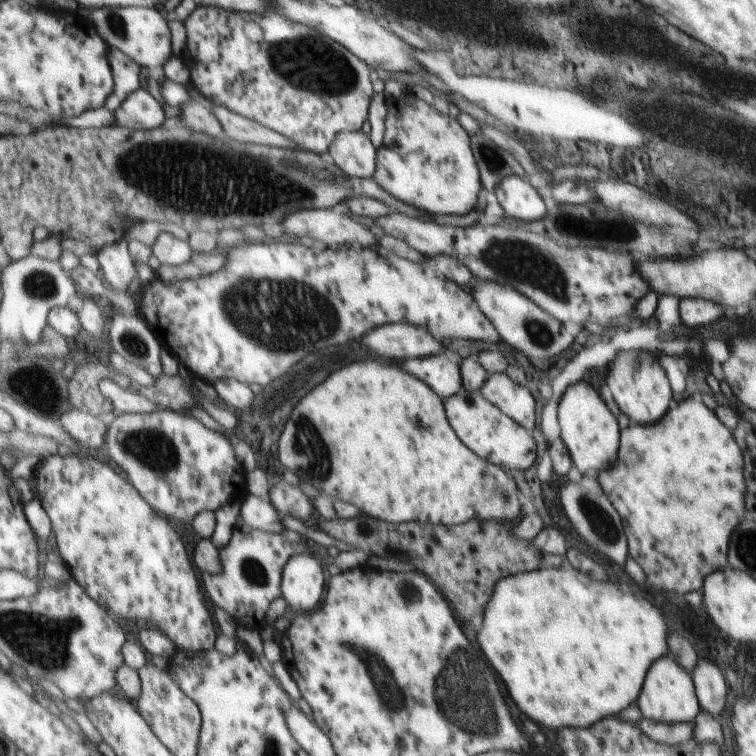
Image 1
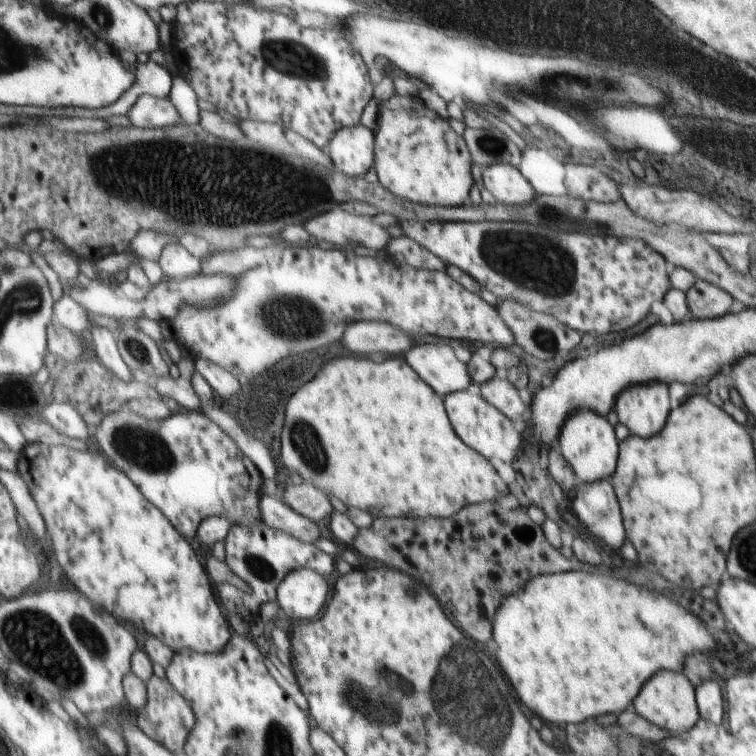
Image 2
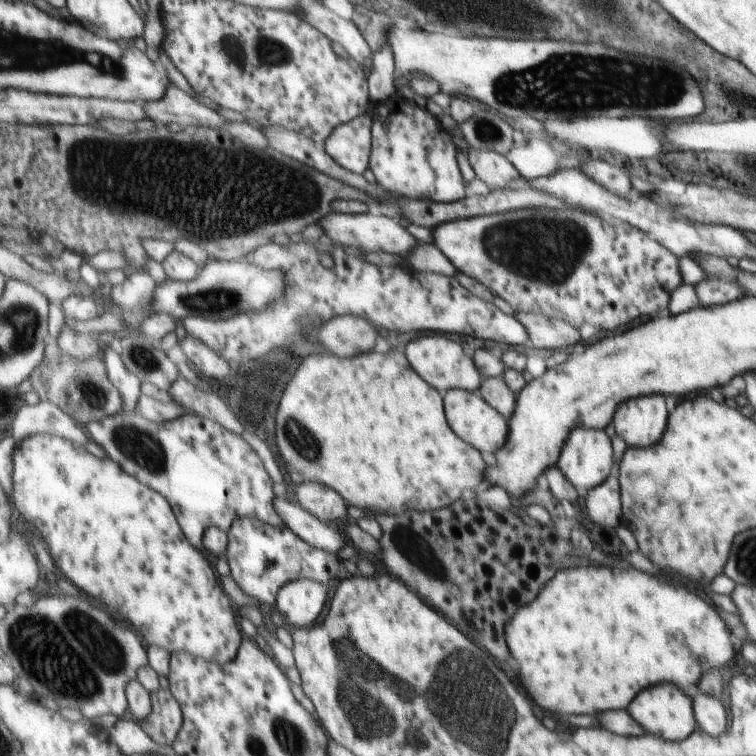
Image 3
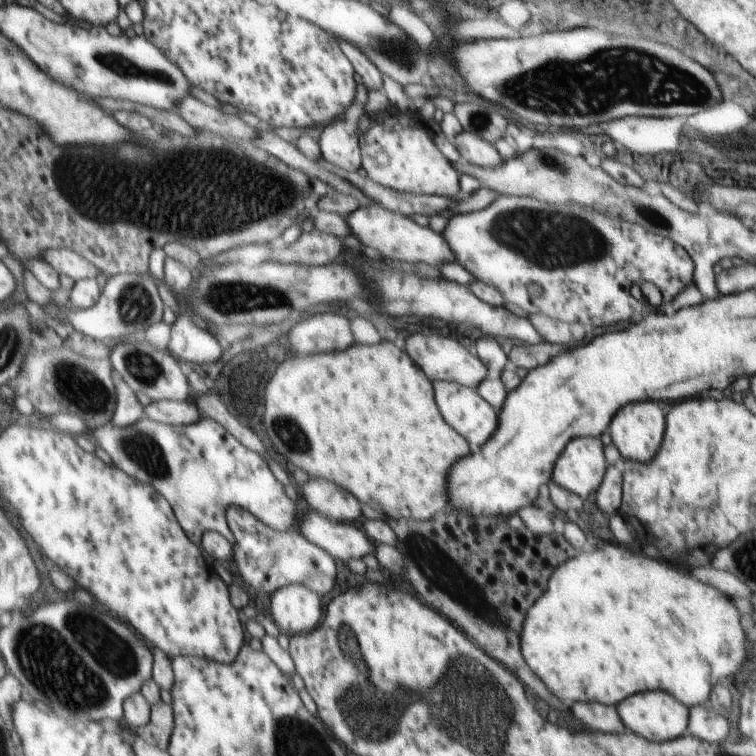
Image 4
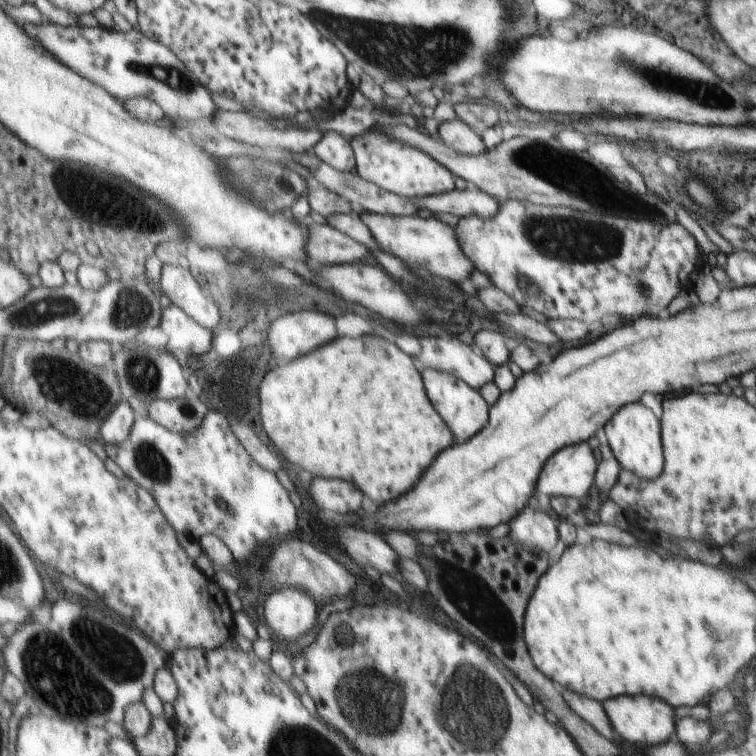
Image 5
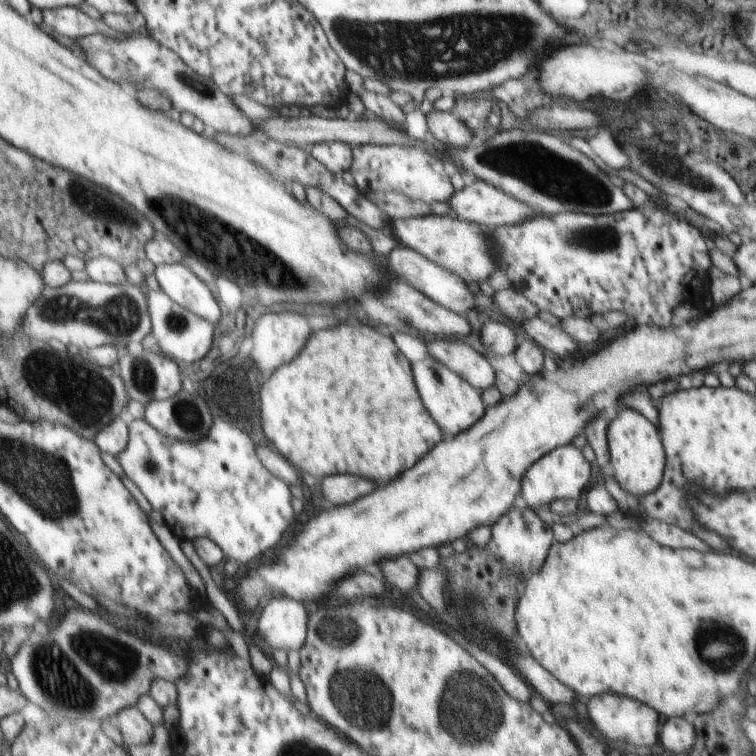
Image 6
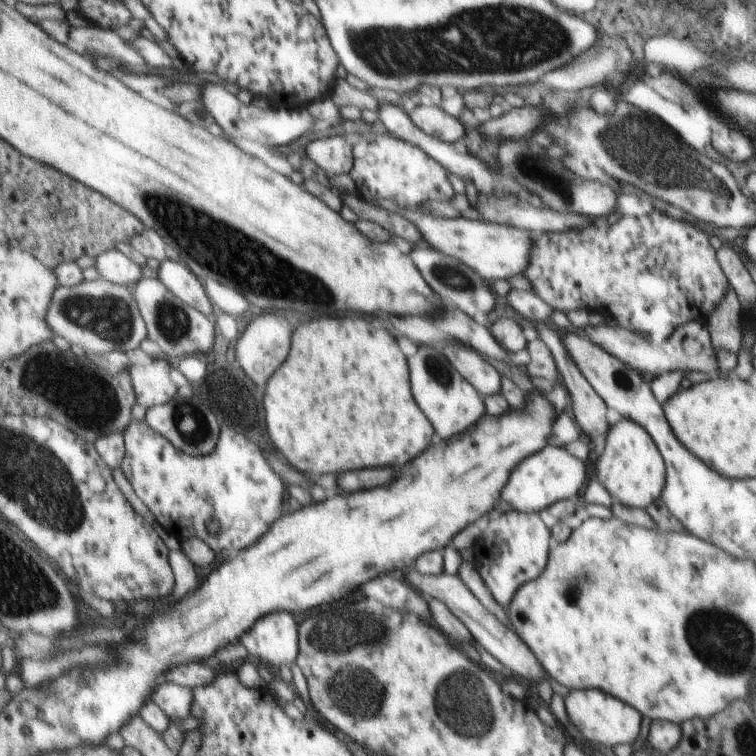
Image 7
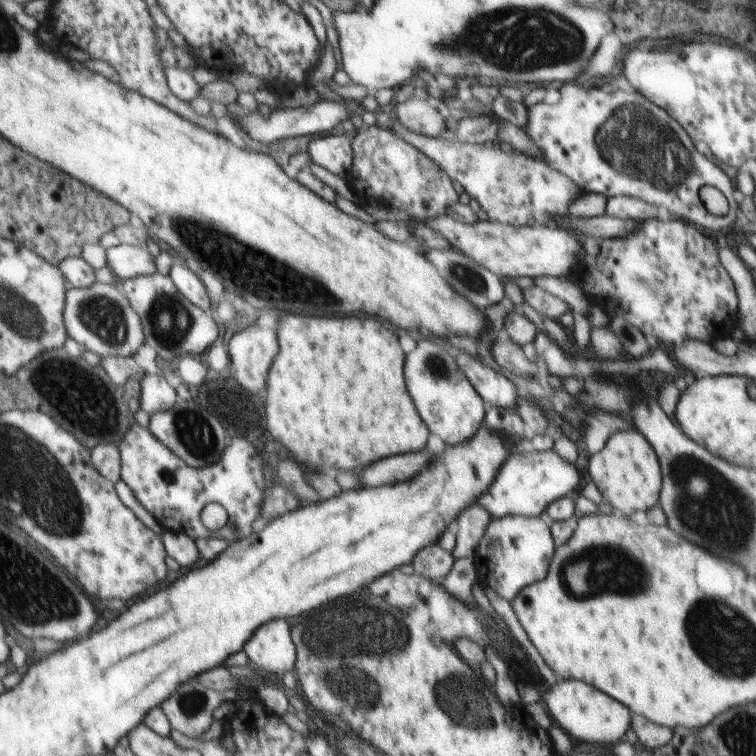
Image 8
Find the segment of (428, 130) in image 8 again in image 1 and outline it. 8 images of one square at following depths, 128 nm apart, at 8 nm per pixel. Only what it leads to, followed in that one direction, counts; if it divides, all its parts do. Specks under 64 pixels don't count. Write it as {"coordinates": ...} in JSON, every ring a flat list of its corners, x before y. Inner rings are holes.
{"coordinates":[[509,175,499,181,493,194,507,218,531,223,545,216,545,205,529,181]]}

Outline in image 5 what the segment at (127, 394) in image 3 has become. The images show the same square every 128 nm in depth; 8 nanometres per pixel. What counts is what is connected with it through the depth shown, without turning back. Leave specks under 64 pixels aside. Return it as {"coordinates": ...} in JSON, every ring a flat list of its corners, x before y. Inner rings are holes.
{"coordinates":[[122,400,109,418,103,422,100,441,107,446,118,446,119,443,129,438,138,417,133,405,129,404,127,400]]}

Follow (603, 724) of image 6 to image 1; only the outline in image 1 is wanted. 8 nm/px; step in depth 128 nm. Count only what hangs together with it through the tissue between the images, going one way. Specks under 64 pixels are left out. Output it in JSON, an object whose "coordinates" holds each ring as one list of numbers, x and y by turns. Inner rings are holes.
{"coordinates":[[667,654,660,656,644,676,637,706,643,717,665,723,691,723,699,712,699,701,695,700,693,685,689,674]]}

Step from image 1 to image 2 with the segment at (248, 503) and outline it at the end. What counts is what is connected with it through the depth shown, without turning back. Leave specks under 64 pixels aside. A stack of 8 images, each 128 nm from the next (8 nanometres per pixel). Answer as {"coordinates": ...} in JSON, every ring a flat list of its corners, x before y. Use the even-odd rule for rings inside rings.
{"coordinates":[[264,495,261,514,265,516,262,525,289,533,299,540,312,543,319,537,319,530,312,520,292,509,282,497]]}

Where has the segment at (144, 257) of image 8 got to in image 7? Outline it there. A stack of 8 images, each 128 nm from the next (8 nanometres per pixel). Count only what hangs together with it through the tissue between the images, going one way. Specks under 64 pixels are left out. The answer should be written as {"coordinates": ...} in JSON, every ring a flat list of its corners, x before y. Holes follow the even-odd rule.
{"coordinates":[[109,249,109,252,96,256,94,268,101,278,115,284,133,287,142,279,142,267,118,249]]}

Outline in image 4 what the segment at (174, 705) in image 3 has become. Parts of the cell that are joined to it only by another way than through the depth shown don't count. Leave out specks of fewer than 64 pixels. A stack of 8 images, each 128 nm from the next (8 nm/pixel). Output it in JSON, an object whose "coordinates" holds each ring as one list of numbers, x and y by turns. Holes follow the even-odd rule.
{"coordinates":[[159,702,159,704,152,706,151,722,147,726,139,727,134,732,136,736,143,738,145,742,153,744,161,750,168,750,174,729,175,714,172,704]]}

